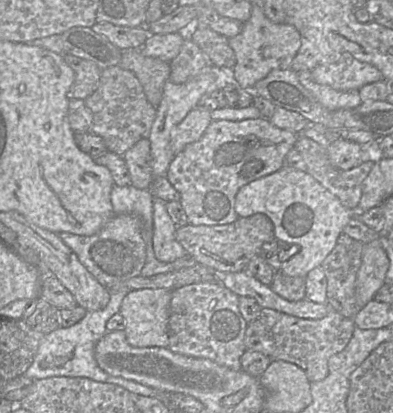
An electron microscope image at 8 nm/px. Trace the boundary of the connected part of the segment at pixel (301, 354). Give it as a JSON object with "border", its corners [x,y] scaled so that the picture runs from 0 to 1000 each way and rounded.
{"border":[[[845,743],[824,770],[774,772],[697,748],[664,746],[656,772],[679,792],[697,818],[700,847],[687,869],[738,877],[766,891],[786,925],[822,920],[835,906],[837,867],[868,852],[885,833],[901,780],[855,755]]]}

